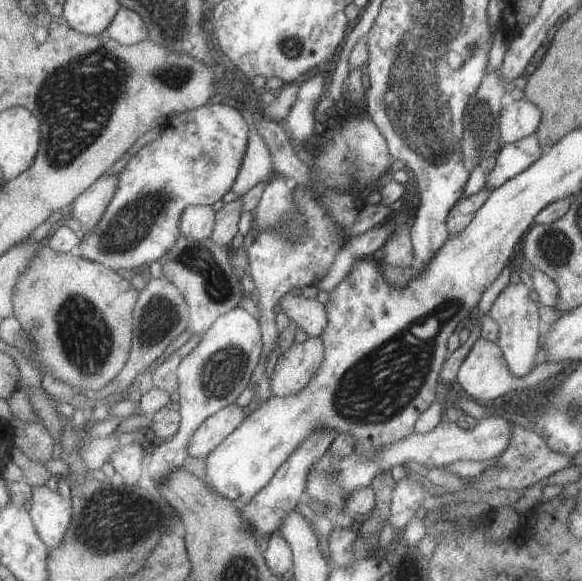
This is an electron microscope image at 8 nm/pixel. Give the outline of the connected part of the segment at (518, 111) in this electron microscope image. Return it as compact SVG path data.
M527 98L519 101L507 99L498 113L498 135L500 146L514 143L535 133L542 113Z

